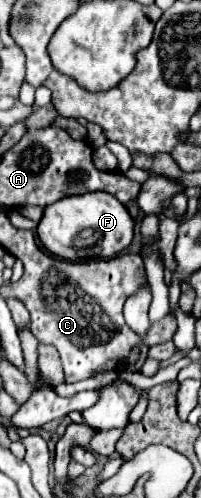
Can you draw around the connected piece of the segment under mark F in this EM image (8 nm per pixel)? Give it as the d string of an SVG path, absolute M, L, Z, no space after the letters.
M87 192L83 196L67 196L67 200L57 200L55 204L49 204L43 208L43 218L37 226L39 240L43 246L63 260L89 260L89 258L111 258L117 256L121 250L125 250L133 240L133 228L135 222L129 216L127 208L119 204L113 196L107 196L107 192Z

